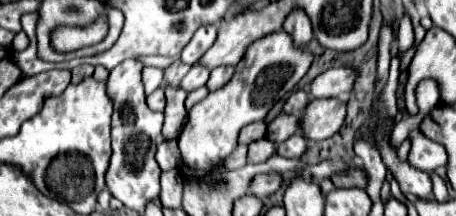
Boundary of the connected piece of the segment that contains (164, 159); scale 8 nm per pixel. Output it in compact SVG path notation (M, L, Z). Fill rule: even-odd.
M168 140L168 142L160 144L158 152L156 152L156 160L158 160L162 170L176 170L176 168L180 168L180 150L178 150L176 142Z

